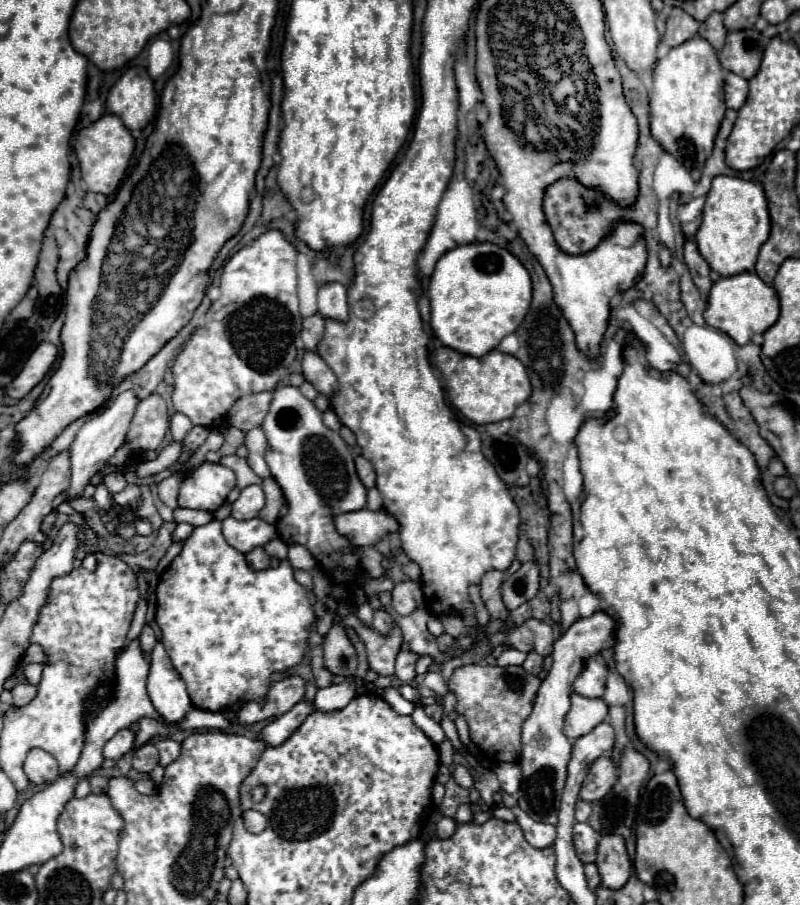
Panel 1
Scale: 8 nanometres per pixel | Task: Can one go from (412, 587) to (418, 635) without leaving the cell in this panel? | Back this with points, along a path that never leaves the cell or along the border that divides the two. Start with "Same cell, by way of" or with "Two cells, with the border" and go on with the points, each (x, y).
Two cells, with the border (404, 615), (410, 615), (413, 611), (415, 611), (415, 609), (417, 609)

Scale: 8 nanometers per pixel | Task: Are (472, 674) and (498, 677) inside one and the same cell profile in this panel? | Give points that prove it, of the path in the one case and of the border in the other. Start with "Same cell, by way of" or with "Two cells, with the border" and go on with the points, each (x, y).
Same cell, by way of (485, 680)

